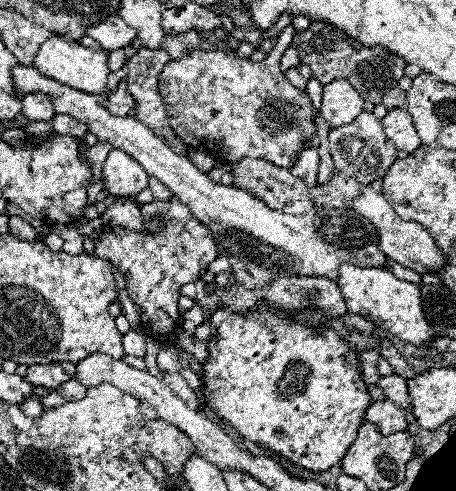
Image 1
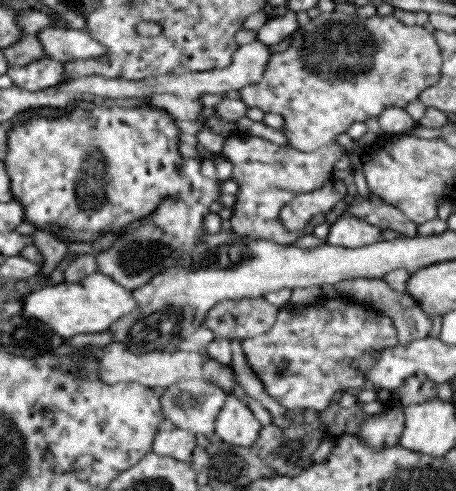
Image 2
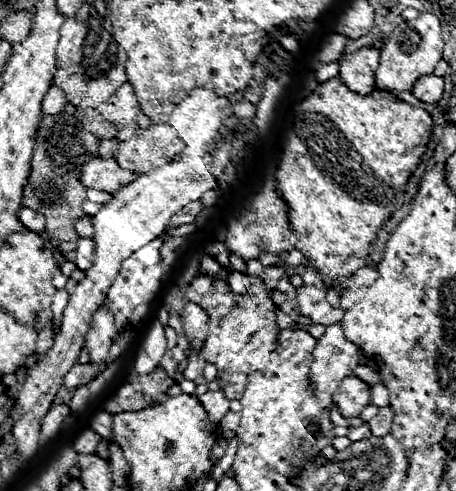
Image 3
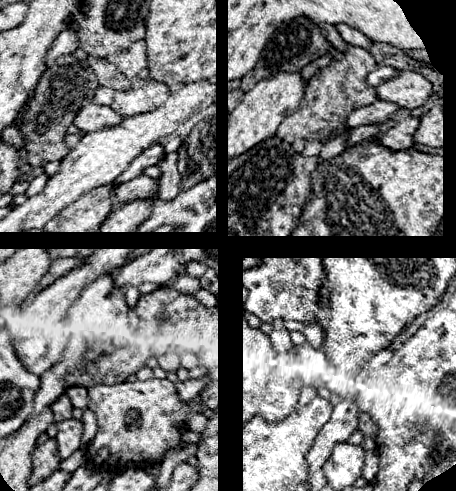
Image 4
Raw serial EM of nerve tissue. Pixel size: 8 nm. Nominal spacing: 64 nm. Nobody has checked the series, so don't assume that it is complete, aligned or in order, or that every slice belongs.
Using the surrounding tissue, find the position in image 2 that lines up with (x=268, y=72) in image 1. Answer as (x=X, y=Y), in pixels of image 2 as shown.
(x=313, y=402)

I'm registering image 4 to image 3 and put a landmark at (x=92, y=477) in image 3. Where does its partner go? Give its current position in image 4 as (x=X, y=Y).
(x=62, y=441)

